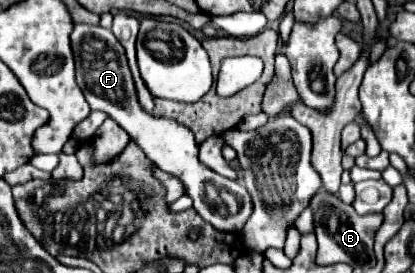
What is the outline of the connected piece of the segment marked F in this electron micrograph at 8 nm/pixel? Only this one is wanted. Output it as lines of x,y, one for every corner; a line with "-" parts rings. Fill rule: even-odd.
75,23
75,29
71,33
71,47
77,63
77,85
83,89
91,111
103,111
111,115
111,119
115,119
137,141
143,153
161,171
177,175
187,185
187,195
193,199
195,211
207,223
211,223
219,231
241,231
253,209
247,189
241,183
211,173
211,169
199,165
199,149
195,145
191,129
177,123
175,119
151,117
141,109
123,47
119,45
111,29

